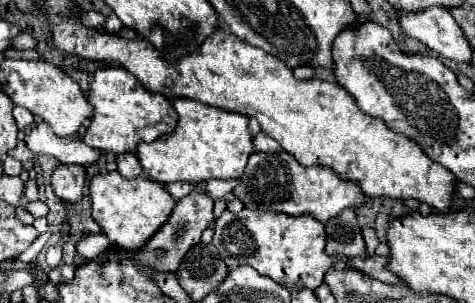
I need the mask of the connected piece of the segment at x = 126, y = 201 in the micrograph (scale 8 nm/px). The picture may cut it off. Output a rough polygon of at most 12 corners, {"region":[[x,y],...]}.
{"region":[[90,181],[92,217],[112,245],[136,251],[176,201],[156,181]]}

